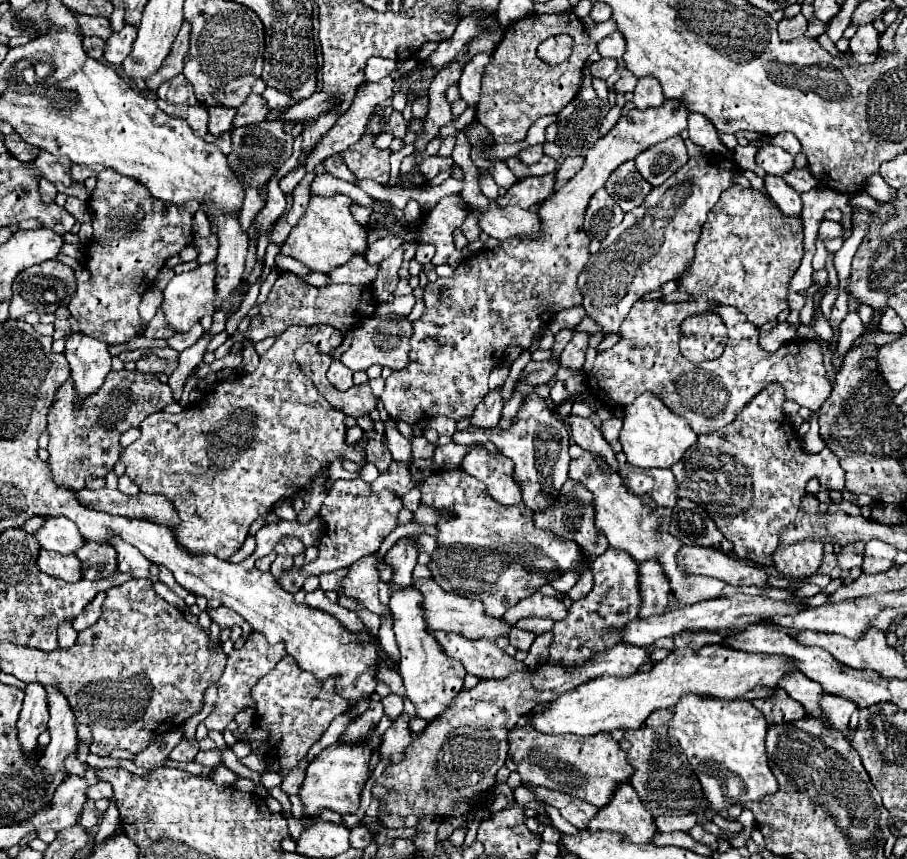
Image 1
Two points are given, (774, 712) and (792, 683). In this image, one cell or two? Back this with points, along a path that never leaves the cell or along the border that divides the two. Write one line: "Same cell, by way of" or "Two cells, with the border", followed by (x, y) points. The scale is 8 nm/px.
Two cells, with the border (777, 688), (786, 691), (789, 697), (792, 697), (795, 701), (801, 703), (801, 705), (806, 709), (807, 715)

